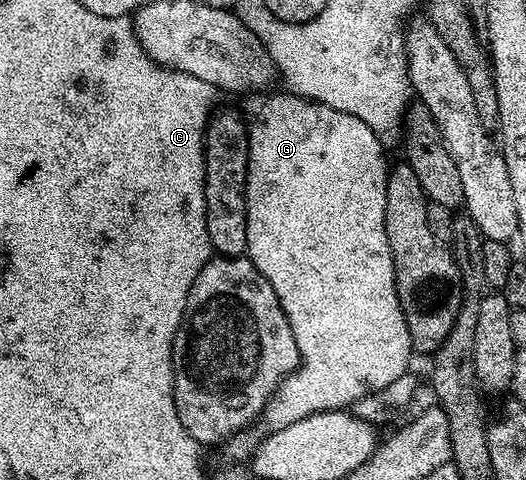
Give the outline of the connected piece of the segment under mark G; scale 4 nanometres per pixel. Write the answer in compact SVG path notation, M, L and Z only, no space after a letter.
M281 91L281 96L272 96L256 112L252 124L248 128L248 183L244 186L244 197L248 203L248 221L246 222L246 253L255 266L274 286L274 294L278 294L278 302L290 322L290 330L294 330L294 342L298 342L300 367L290 373L276 388L276 393L268 399L268 405L262 413L262 424L268 432L277 432L302 418L310 418L310 414L319 412L335 412L354 406L360 399L383 387L390 385L400 375L407 373L408 359L414 356L410 330L406 330L406 318L402 314L402 306L396 293L396 271L390 254L390 242L386 238L386 186L388 185L389 161L384 161L385 145L354 114L342 114L342 110L334 110L317 100L307 100L304 96L294 96L291 92Z

